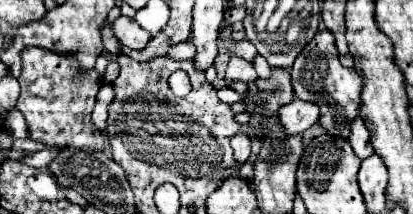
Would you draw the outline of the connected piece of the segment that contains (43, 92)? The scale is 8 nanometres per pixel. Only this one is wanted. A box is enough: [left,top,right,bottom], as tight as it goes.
[17,48,105,148]

